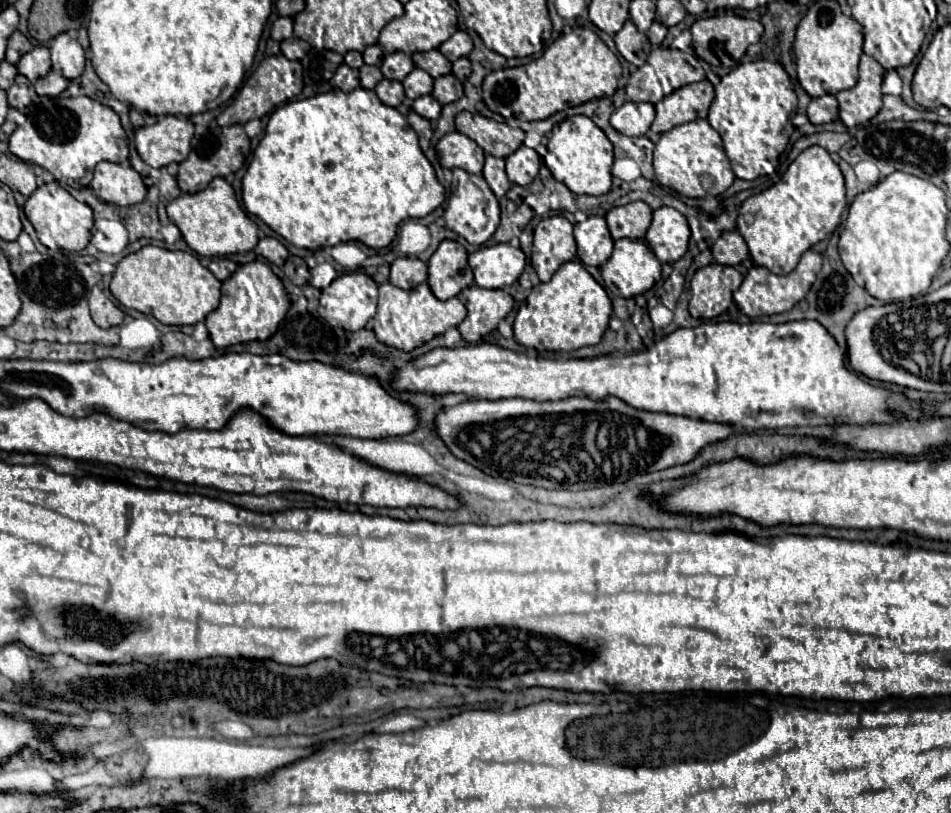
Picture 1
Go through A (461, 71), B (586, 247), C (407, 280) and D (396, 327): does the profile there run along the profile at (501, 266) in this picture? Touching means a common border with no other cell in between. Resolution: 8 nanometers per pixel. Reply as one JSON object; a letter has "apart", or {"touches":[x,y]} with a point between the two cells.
{"A":"apart","B":"apart","C":"apart","D":"apart"}

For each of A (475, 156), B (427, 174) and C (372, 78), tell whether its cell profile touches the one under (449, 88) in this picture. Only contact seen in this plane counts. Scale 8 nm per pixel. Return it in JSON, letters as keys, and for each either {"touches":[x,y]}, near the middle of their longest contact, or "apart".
{"A":"apart","B":"apart","C":"apart"}

